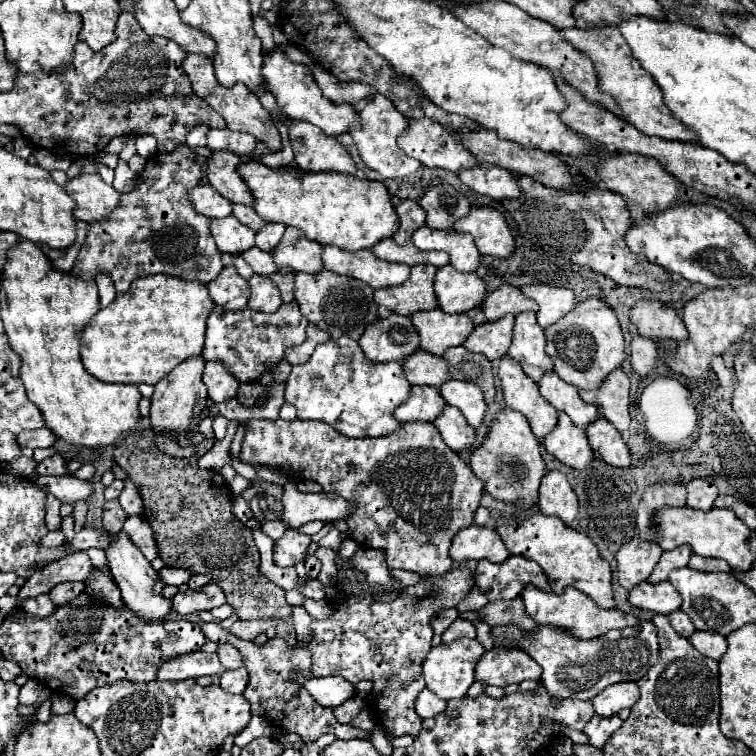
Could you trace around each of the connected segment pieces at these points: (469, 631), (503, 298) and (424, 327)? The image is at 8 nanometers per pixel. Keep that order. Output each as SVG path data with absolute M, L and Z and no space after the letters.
M457 618L445 632L443 632L443 644L447 644L447 642L453 642L453 640L457 640L457 638L475 638L475 628L473 628L473 624L469 622L469 620L463 620L463 618Z
M503 284L495 292L487 294L485 302L481 304L481 310L489 322L495 322L495 320L503 318L505 314L517 316L519 312L525 312L525 310L537 312L537 304L531 298L525 298L521 288L511 286L511 284Z
M441 308L415 312L411 320L415 322L421 338L421 350L435 356L443 356L443 352L451 346L461 346L475 330L475 324L467 314L445 314Z

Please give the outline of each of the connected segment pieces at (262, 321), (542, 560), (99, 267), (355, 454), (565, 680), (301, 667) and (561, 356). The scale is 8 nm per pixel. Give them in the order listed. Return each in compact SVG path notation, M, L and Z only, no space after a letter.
M297 302L283 304L283 308L279 308L279 312L275 314L255 312L249 308L241 312L229 312L215 306L211 316L207 318L207 336L201 356L205 362L219 360L225 370L231 372L239 382L255 382L283 360L289 346L303 344L307 324L309 320L301 314Z
M537 512L537 516L527 516L523 520L499 518L495 522L495 530L503 538L507 550L511 554L537 562L545 570L549 578L549 586L553 588L555 594L561 594L565 588L571 586L587 594L599 608L605 610L617 608L613 586L611 586L611 576L613 576L611 566L607 560L601 558L593 540L565 526L557 516L539 516L539 514L541 512Z
M179 144L173 152L155 152L147 158L145 170L139 174L135 188L121 196L119 206L115 212L111 212L109 220L101 220L91 224L91 230L87 234L87 240L83 248L79 250L77 264L71 270L75 278L94 278L96 274L109 274L117 294L125 294L129 290L129 284L135 278L145 278L153 274L169 274L179 276L181 280L199 280L199 282L211 282L215 280L221 270L221 252L217 250L211 234L209 234L209 218L199 216L189 200L191 188L201 184L203 168L195 160L195 152L187 144Z
M251 418L239 420L239 426L241 424L245 426L241 444L243 462L279 466L295 482L315 480L327 494L357 500L357 508L347 520L351 538L365 548L381 550L387 558L389 568L419 572L421 576L441 576L451 570L451 540L461 528L473 524L473 514L479 508L483 494L483 480L479 480L471 472L471 468L459 454L447 448L433 424L407 422L395 436L389 438L347 438L325 422L301 418L295 418L293 422L287 422L283 418Z
M647 620L625 630L607 632L595 640L575 640L573 636L567 636L567 632L555 632L553 628L541 624L533 636L535 640L531 640L531 646L523 644L523 650L543 668L541 682L547 686L553 698L571 696L591 700L611 684L639 680L659 660L657 628Z
M209 622L201 626L203 634L207 640L223 644L229 642L233 644L245 658L245 668L249 672L249 684L243 692L247 702L251 704L251 714L265 718L271 726L283 730L283 732L293 732L301 736L305 744L315 742L321 734L335 734L335 738L349 740L349 738L361 738L361 740L371 740L371 732L365 732L361 728L355 728L350 724L339 724L333 716L331 708L323 708L315 704L313 696L307 694L307 690L295 682L295 676L305 676L313 678L311 674L311 652L307 648L293 648L291 644L285 644L283 638L271 638L263 646L255 642L245 642L233 636L229 630L221 628L217 622Z
M589 298L563 320L545 328L547 334L547 354L555 362L555 372L577 390L595 390L603 386L607 376L621 366L625 360L625 340L615 312L607 302L599 298Z

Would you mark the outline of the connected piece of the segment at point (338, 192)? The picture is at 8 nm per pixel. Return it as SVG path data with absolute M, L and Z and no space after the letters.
M259 160L243 162L239 174L245 184L249 184L255 198L253 208L265 222L281 222L299 228L309 240L323 246L331 244L347 252L367 250L399 230L399 216L383 182L335 172L267 168Z

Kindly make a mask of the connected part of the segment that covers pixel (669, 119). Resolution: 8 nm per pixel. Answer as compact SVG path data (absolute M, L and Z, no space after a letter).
M603 26L603 28L591 28L591 30L569 28L569 30L559 30L559 32L569 44L573 44L579 52L585 52L593 60L593 64L599 72L601 90L607 96L615 98L615 102L621 106L629 124L637 126L643 134L699 144L699 136L691 128L687 128L683 122L679 122L671 114L671 110L665 106L665 100L663 100L661 90L657 88L657 82L639 64L639 60L635 60L635 56L631 54L631 48L623 40L619 28L615 28L615 26Z

